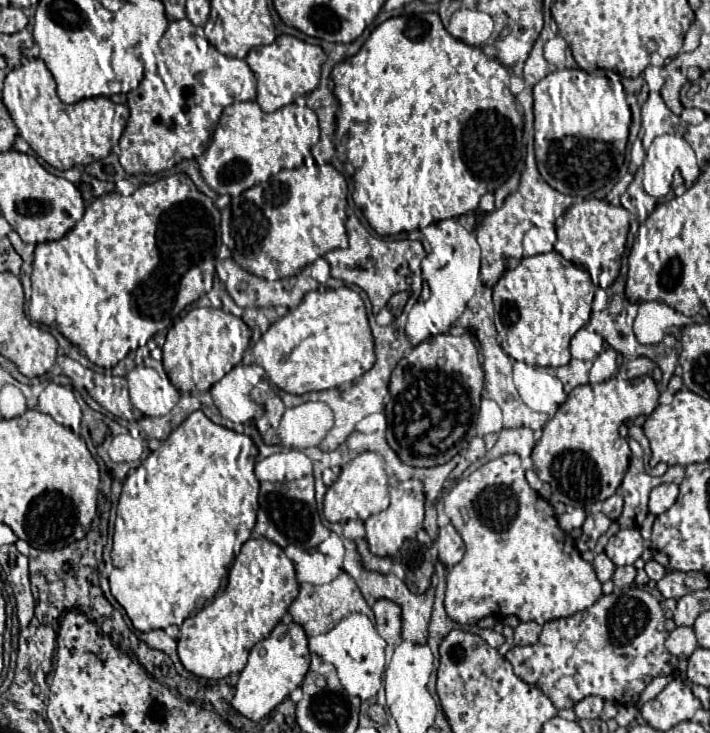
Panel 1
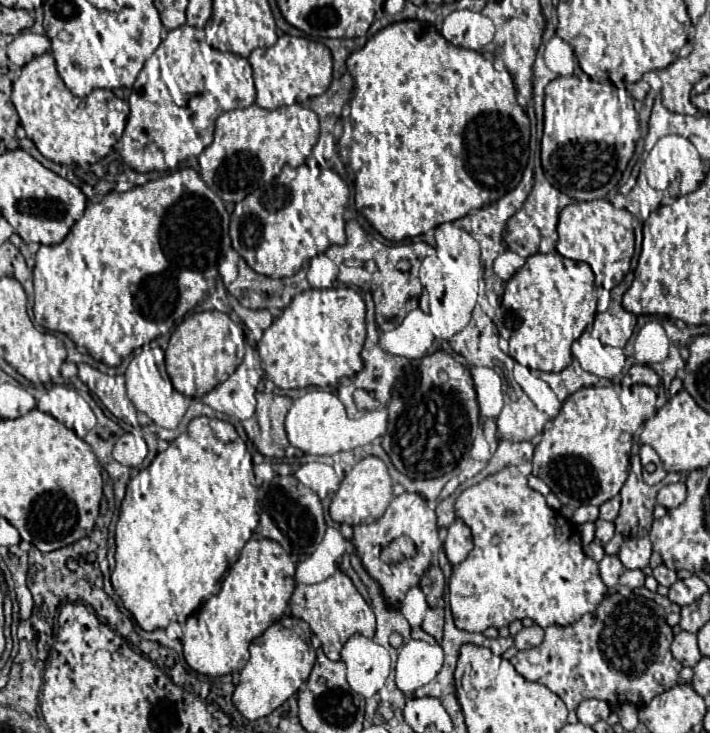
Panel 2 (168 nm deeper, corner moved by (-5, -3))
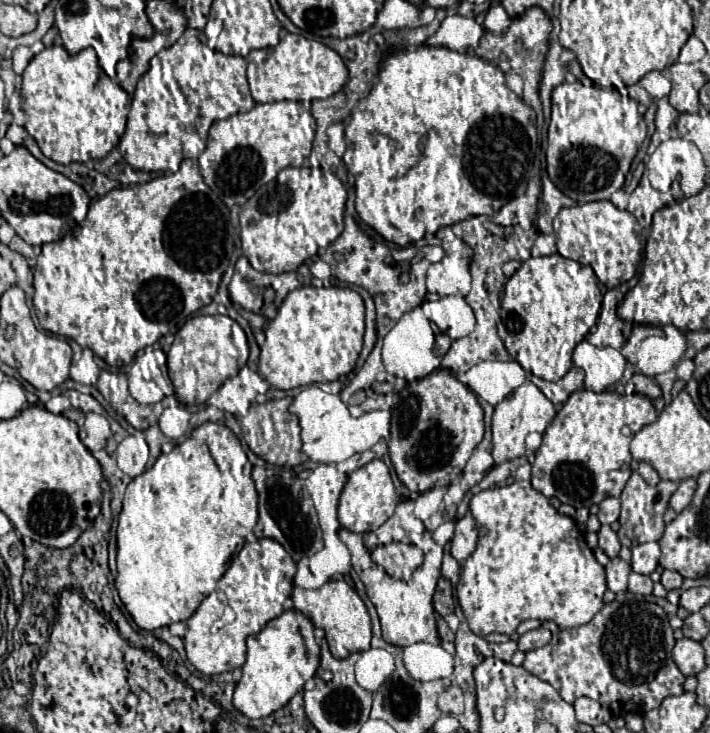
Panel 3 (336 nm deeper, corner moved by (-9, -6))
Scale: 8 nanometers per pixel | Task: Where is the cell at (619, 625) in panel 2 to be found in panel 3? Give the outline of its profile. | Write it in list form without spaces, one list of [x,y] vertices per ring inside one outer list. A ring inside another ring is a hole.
[[[626,598],[622,602],[612,600],[604,604],[588,624],[560,630],[558,634],[552,636],[550,644],[530,650],[522,666],[540,680],[554,686],[568,704],[572,704],[580,696],[588,696],[592,700],[598,700],[614,716],[626,716],[626,714],[642,716],[648,710],[658,708],[658,704],[662,704],[666,696],[680,696],[684,692],[682,686],[686,678],[672,660],[674,642],[676,640],[672,636],[668,616],[658,604],[646,602],[642,598]]]

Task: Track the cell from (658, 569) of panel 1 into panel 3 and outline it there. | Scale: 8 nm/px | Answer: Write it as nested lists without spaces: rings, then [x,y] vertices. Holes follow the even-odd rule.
[[[664,570],[662,572],[662,586],[666,588],[666,590],[676,590],[676,588],[680,588],[682,586],[682,576],[678,574],[678,572],[672,572],[672,570]]]

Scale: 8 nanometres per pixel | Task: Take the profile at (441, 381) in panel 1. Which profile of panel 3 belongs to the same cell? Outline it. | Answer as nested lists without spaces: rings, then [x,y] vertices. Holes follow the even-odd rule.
[[[438,370],[422,380],[406,384],[392,408],[390,458],[400,482],[410,492],[426,492],[448,486],[460,476],[474,448],[484,436],[484,414],[472,390],[448,370]]]

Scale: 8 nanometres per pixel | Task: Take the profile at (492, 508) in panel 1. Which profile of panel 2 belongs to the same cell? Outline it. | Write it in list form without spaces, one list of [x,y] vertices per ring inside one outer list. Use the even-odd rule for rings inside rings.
[[[508,465],[508,467],[504,467],[502,471],[498,471],[498,473],[494,473],[494,475],[488,475],[482,483],[464,489],[464,491],[456,497],[456,517],[460,517],[460,519],[472,529],[472,539],[474,539],[474,549],[470,551],[470,555],[466,557],[466,561],[462,561],[460,565],[454,567],[452,577],[450,577],[450,585],[448,585],[448,587],[450,587],[452,617],[454,617],[454,623],[456,623],[458,629],[462,629],[462,631],[472,631],[472,633],[482,633],[482,631],[486,631],[490,625],[496,627],[496,629],[500,629],[500,627],[510,625],[512,621],[524,619],[524,617],[530,617],[530,619],[532,619],[536,625],[540,625],[542,629],[546,629],[548,625],[572,625],[572,623],[576,623],[582,615],[592,613],[592,611],[596,609],[596,605],[606,597],[606,585],[602,585],[602,579],[598,577],[598,563],[584,555],[578,531],[572,529],[572,525],[568,523],[568,519],[564,519],[558,511],[554,511],[554,509],[550,509],[550,507],[546,505],[544,495],[540,495],[538,491],[534,491],[534,489],[528,487],[528,481],[526,481],[524,475],[518,473],[518,467]]]

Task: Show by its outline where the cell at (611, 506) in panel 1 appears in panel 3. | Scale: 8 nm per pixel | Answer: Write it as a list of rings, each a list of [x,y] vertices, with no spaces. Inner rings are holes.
[[[606,498],[598,504],[598,520],[600,524],[614,524],[620,516],[620,500],[618,498]]]

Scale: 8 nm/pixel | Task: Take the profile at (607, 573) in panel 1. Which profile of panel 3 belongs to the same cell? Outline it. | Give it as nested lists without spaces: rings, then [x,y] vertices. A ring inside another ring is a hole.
[[[614,558],[610,560],[610,564],[606,566],[606,580],[608,580],[608,590],[612,592],[624,592],[626,590],[626,582],[628,582],[628,574],[630,574],[630,566],[620,560]]]

